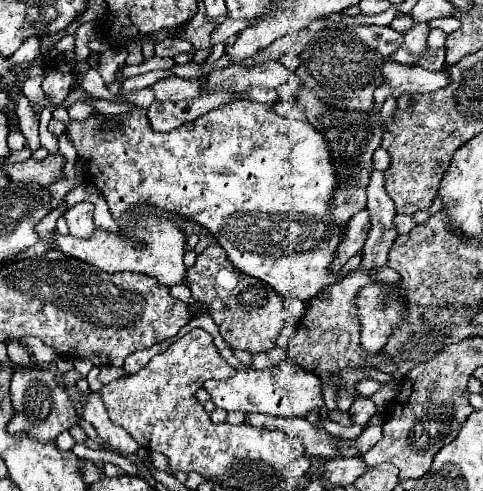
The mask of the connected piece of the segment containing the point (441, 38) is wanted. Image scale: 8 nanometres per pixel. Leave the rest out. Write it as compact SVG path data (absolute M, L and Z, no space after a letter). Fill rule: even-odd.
M431 29L427 44L431 49L441 49L445 46L447 34L442 29Z

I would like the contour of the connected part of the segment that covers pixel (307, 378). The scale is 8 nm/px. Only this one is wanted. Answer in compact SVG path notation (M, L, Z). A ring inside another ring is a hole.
M206 314L202 316L194 316L188 324L182 327L173 338L162 340L160 344L154 344L150 348L144 348L140 352L134 352L132 356L128 356L124 360L124 372L126 374L134 374L140 368L144 368L152 356L164 352L164 348L168 348L168 344L172 344L178 338L181 338L192 328L204 328L208 332L212 332L214 344L216 348L220 348L220 354L226 358L228 364L232 364L238 372L232 378L226 380L206 380L204 388L208 390L212 402L216 404L216 408L222 408L226 412L262 412L262 414L270 414L270 416L298 416L298 418L306 418L310 412L318 412L324 406L324 392L322 392L322 382L318 376L314 376L312 372L304 372L300 366L292 364L290 358L286 358L284 364L276 366L276 368L268 368L268 370L256 370L256 368L248 368L244 364L240 364L234 356L234 348L220 336L218 326L214 324L214 320Z

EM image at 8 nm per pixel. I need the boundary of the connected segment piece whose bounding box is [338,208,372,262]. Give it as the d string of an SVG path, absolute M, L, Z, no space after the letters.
M368 208L360 210L358 214L354 214L348 222L348 230L346 230L346 238L342 240L340 248L338 248L338 258L340 262L348 262L350 256L354 256L356 252L362 250L368 232L370 232L372 224L370 224L370 212Z

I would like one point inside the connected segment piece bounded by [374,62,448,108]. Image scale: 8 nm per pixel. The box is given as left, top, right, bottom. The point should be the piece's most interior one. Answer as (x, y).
(398, 79)

